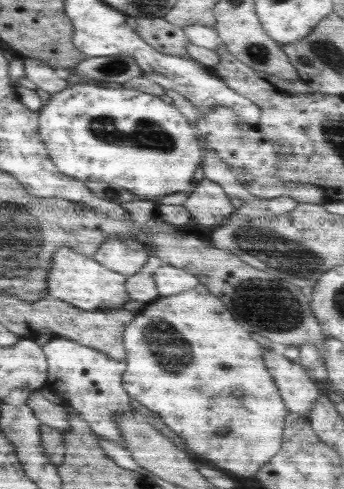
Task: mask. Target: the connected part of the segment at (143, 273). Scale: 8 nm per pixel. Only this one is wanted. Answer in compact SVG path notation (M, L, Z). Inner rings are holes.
M149 255L147 263L135 274L126 279L125 289L130 300L148 304L161 295L155 287L153 272L164 263L154 255Z

